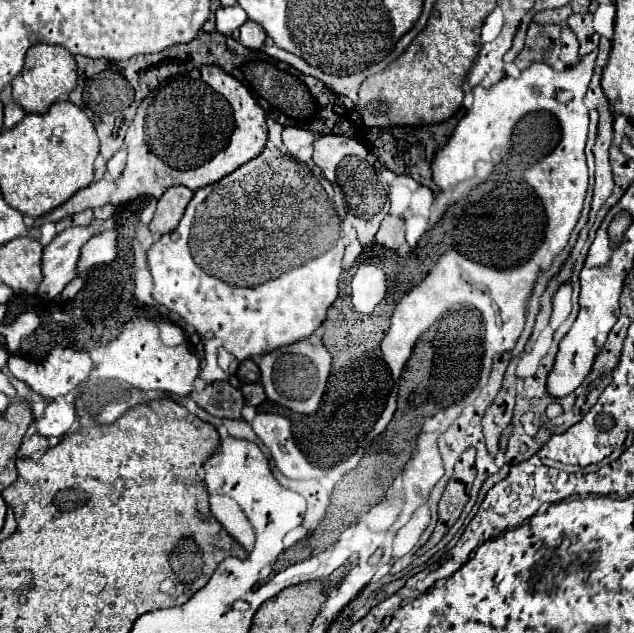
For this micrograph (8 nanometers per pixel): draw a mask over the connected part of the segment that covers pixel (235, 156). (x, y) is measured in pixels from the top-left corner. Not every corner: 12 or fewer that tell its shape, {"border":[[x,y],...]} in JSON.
{"border":[[219,65],[137,107],[117,179],[37,223],[219,181],[257,157],[265,111]]}

